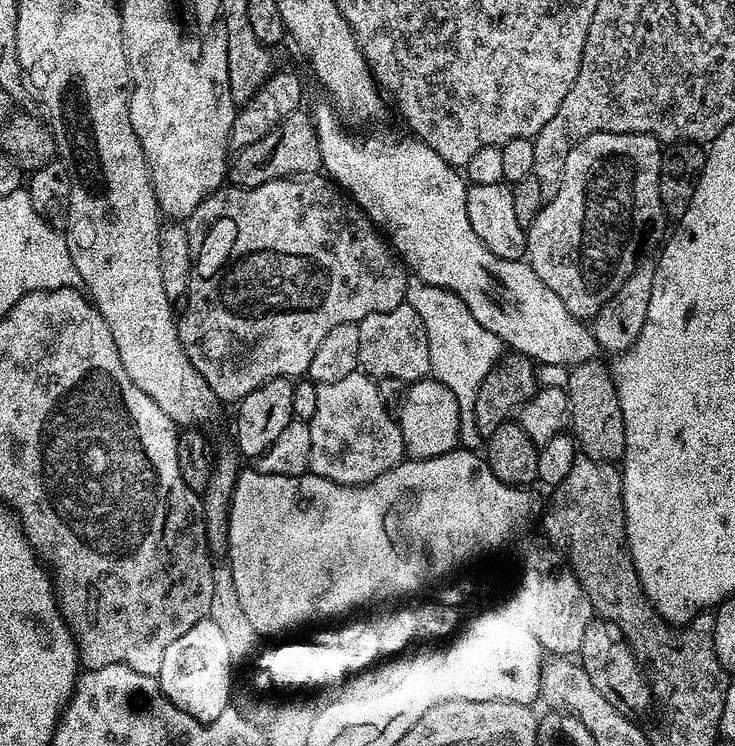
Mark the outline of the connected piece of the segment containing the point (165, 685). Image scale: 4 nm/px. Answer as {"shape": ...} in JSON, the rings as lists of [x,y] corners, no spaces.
{"shape":[[[205,618],[194,622],[186,634],[181,634],[166,650],[159,674],[160,688],[166,698],[178,710],[190,714],[203,724],[214,722],[222,710],[230,707],[234,700],[234,665],[225,643],[225,636],[217,623]]]}

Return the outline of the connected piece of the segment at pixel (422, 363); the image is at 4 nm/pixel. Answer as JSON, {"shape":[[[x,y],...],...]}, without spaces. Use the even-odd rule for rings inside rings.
{"shape":[[[407,302],[358,321],[358,362],[373,378],[398,378],[405,382],[423,380],[431,373],[430,342],[418,310]]]}

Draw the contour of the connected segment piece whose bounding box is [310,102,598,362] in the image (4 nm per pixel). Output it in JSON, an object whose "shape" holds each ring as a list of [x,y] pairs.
{"shape":[[[323,103],[310,112],[321,169],[329,180],[338,182],[339,187],[364,209],[373,224],[385,233],[392,232],[390,243],[397,257],[402,258],[410,269],[411,275],[430,286],[458,294],[478,322],[482,322],[490,334],[498,337],[501,345],[508,347],[509,344],[515,353],[533,360],[538,356],[548,356],[544,358],[552,362],[579,362],[591,360],[597,355],[598,345],[591,327],[566,310],[562,298],[558,298],[558,294],[554,294],[554,290],[550,290],[550,286],[546,286],[546,282],[534,274],[531,266],[524,260],[498,258],[498,254],[490,254],[490,250],[486,250],[482,238],[478,238],[478,234],[474,234],[474,226],[470,226],[470,214],[466,214],[469,185],[461,173],[460,176],[456,173],[459,171],[453,165],[446,163],[429,144],[424,144],[411,134],[395,136],[392,132],[372,132],[363,140],[347,132],[352,130],[345,127],[331,103]]]}

